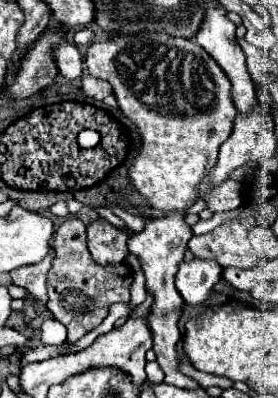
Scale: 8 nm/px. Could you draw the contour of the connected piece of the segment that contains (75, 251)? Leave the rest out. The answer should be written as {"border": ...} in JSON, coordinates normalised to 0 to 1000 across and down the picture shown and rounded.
{"border":[[[266,545],[209,570],[191,623],[201,646],[187,676],[173,681],[173,706],[165,706],[173,776],[209,807],[223,807],[245,822],[245,857],[281,857],[324,827],[367,812],[403,761],[468,756],[468,691],[482,701],[482,686],[468,686],[453,666],[396,666],[388,676],[345,666],[309,616],[309,565]]]}

